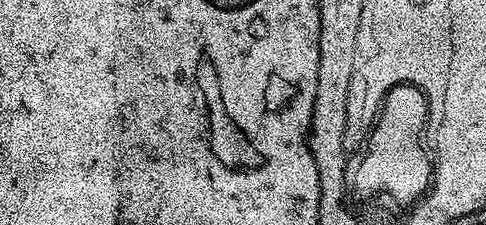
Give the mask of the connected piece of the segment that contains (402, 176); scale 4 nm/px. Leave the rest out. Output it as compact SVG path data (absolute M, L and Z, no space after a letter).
M396 85L384 97L383 107L376 118L376 125L372 129L372 134L368 137L368 144L363 150L364 158L360 161L360 166L355 169L350 177L350 189L360 197L376 197L379 193L385 193L388 197L393 197L402 204L411 206L427 194L434 180L434 161L430 156L430 149L424 146L424 128L428 125L428 108L430 102L422 92L410 85Z

